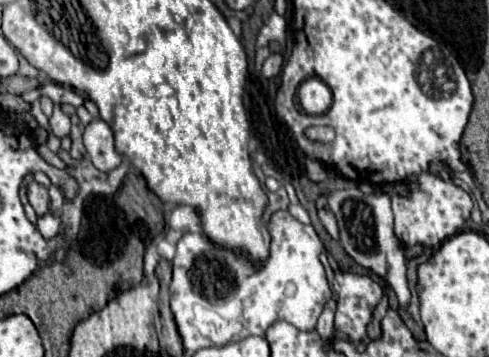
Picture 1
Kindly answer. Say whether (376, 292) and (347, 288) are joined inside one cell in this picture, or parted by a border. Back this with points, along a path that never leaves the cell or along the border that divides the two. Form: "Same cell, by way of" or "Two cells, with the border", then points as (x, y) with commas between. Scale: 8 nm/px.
Same cell, by way of (373, 298)

